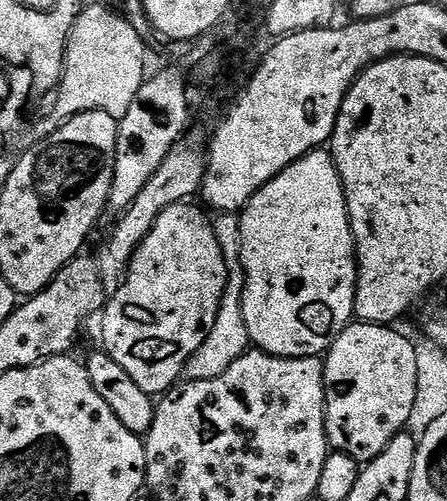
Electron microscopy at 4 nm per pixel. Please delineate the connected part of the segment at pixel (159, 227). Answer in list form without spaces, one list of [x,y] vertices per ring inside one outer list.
[[[186,202],[175,206],[167,206],[167,210],[163,210],[163,214],[159,214],[159,218],[155,218],[147,238],[143,238],[143,242],[137,247],[137,252],[134,253],[129,262],[129,270],[125,274],[125,279],[121,281],[120,288],[117,289],[103,312],[106,344],[104,344],[104,347],[107,349],[109,356],[115,358],[115,362],[119,362],[119,366],[123,366],[123,370],[127,370],[127,374],[131,374],[131,378],[135,378],[139,390],[143,390],[154,398],[170,391],[182,379],[185,364],[191,358],[191,354],[195,354],[195,350],[199,350],[199,346],[203,346],[207,334],[211,334],[211,326],[215,326],[215,318],[219,318],[219,310],[225,297],[227,262],[223,262],[223,250],[219,250],[219,242],[215,238],[215,230],[213,229],[213,220],[210,217],[205,217],[195,205],[196,203]]]

